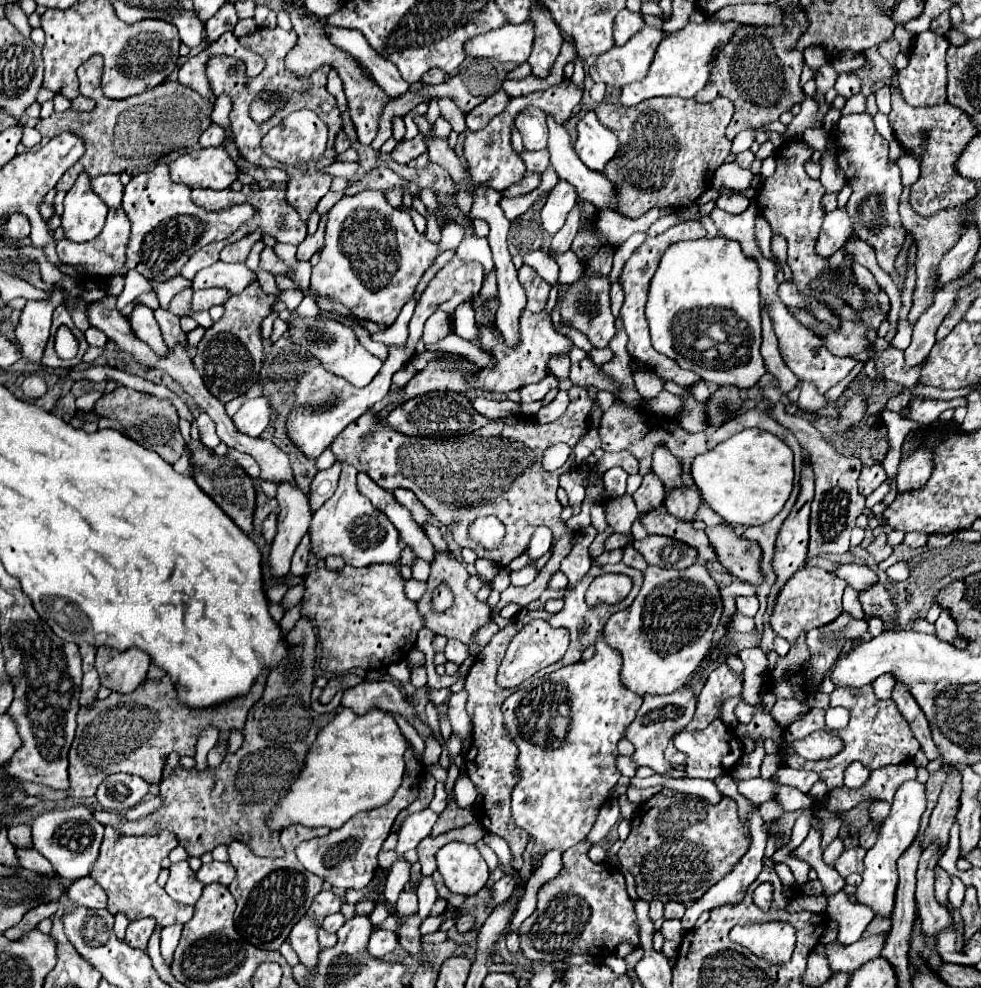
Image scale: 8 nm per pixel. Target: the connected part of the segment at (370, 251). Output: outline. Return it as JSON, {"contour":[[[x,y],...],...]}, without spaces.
{"contour":[[[366,190],[366,192],[358,192],[354,196],[344,196],[328,212],[326,244],[324,244],[324,250],[320,252],[320,262],[312,268],[310,290],[316,298],[330,298],[330,300],[344,304],[358,318],[390,326],[396,320],[396,316],[400,314],[402,306],[414,294],[416,284],[420,282],[420,278],[428,270],[428,266],[434,262],[434,258],[446,250],[456,250],[460,240],[464,240],[464,236],[466,236],[466,228],[458,222],[450,222],[442,230],[442,240],[430,242],[430,240],[426,240],[424,234],[420,234],[416,230],[412,218],[406,212],[392,208],[388,204],[388,200],[384,198],[382,192]]]}

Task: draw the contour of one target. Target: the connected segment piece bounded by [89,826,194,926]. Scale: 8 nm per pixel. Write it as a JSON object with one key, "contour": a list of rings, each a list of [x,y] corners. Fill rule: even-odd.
{"contour":[[[108,826],[106,836],[100,846],[98,862],[94,864],[89,874],[106,892],[108,912],[112,912],[112,914],[124,912],[128,918],[152,916],[162,926],[170,926],[176,922],[186,924],[194,914],[194,906],[172,900],[166,894],[166,890],[160,888],[156,882],[158,872],[160,872],[160,862],[176,846],[178,846],[176,836],[166,830],[150,832],[144,836],[126,836],[126,834]]]}

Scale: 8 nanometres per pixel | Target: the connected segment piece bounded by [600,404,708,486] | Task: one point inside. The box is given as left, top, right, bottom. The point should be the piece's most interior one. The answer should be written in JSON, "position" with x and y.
{"position":[622,428]}

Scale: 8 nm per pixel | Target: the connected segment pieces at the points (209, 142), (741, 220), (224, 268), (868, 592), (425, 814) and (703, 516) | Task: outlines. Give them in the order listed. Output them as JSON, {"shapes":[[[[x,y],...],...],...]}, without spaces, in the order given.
{"shapes":[[[[210,124],[210,128],[204,130],[204,134],[200,136],[200,146],[208,148],[208,146],[222,146],[224,144],[224,130],[218,124]]],[[[754,200],[742,214],[730,214],[726,210],[720,210],[718,206],[710,212],[716,228],[730,240],[738,240],[742,244],[742,250],[746,250],[746,254],[756,256],[758,260],[762,260],[762,254],[756,246],[754,240],[754,218],[758,216],[759,207]]],[[[216,262],[210,268],[200,270],[194,280],[192,288],[194,290],[204,290],[204,288],[226,288],[232,294],[240,294],[248,284],[256,282],[256,272],[248,270],[246,264],[226,264],[226,262]]],[[[876,582],[876,584],[868,586],[866,590],[862,590],[858,594],[858,598],[860,598],[860,604],[862,604],[864,612],[870,614],[870,616],[882,618],[884,626],[888,630],[890,624],[892,624],[892,620],[894,620],[894,604],[892,604],[892,598],[886,592],[884,584]]],[[[430,808],[422,810],[422,812],[416,812],[416,814],[410,814],[404,820],[404,826],[398,830],[400,834],[398,834],[396,852],[404,854],[404,852],[416,848],[418,842],[430,834],[436,820],[438,820],[438,814],[432,812]]],[[[701,503],[698,508],[696,519],[702,520],[707,526],[717,526],[720,524],[727,524],[722,517],[720,517],[712,509],[710,509],[703,503]]]]}

